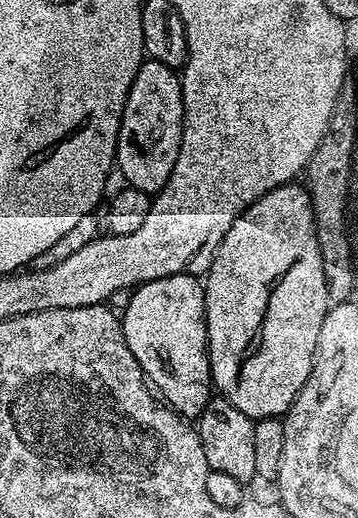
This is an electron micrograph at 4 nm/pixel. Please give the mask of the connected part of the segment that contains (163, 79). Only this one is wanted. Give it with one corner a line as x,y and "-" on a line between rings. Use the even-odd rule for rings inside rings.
143,61
136,80
132,80
118,133
116,170
122,173
126,181
123,183
129,189
153,196
164,188
168,176
172,176
172,168
176,168
176,156
180,156
183,120
182,80
175,67

